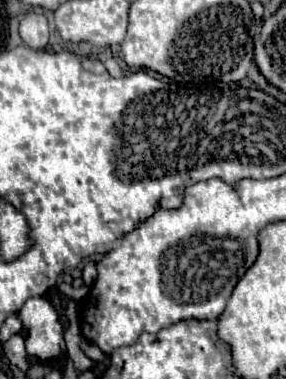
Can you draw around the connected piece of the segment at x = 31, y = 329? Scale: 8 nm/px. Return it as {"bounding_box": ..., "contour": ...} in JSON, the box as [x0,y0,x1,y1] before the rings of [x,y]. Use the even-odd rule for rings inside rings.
{"bounding_box":[18,298,66,360],"contour":[[[30,298],[18,314],[28,334],[26,352],[30,358],[48,360],[66,350],[64,328],[54,306],[46,298]]]}

